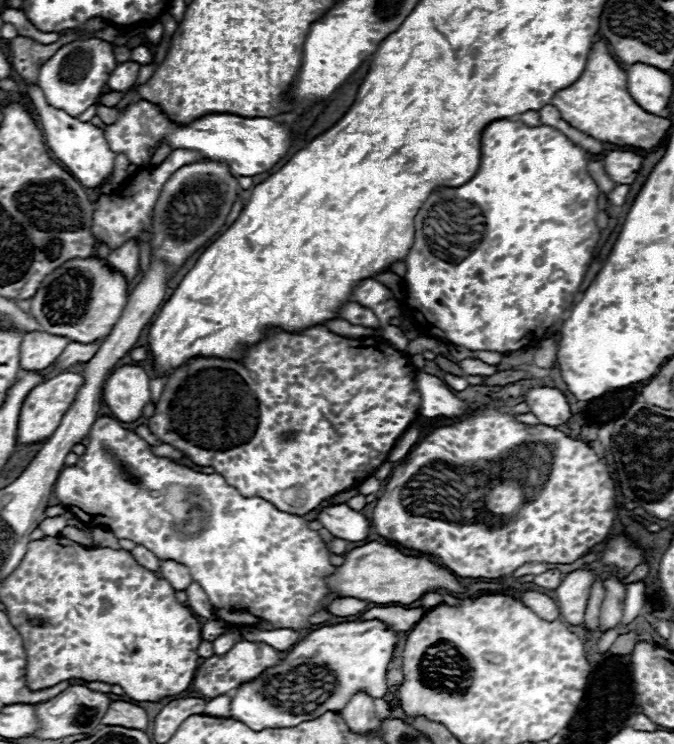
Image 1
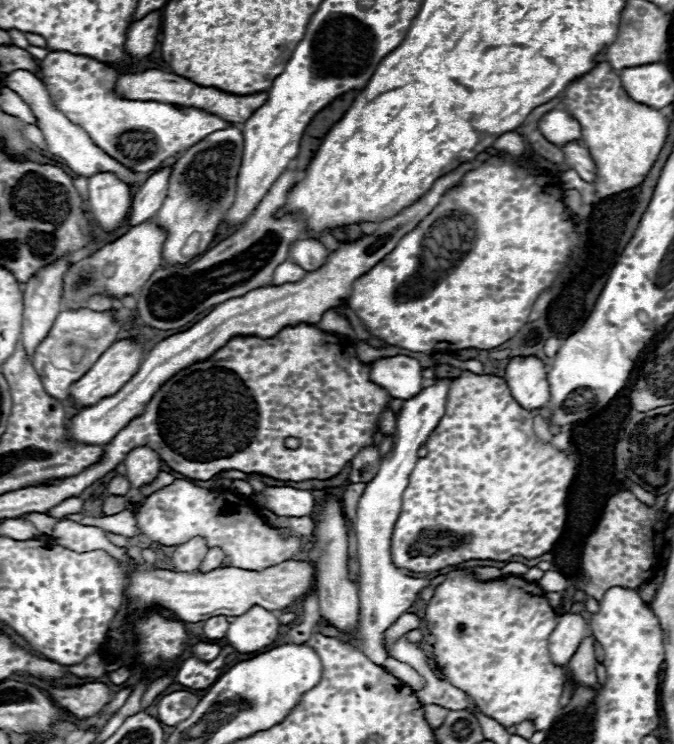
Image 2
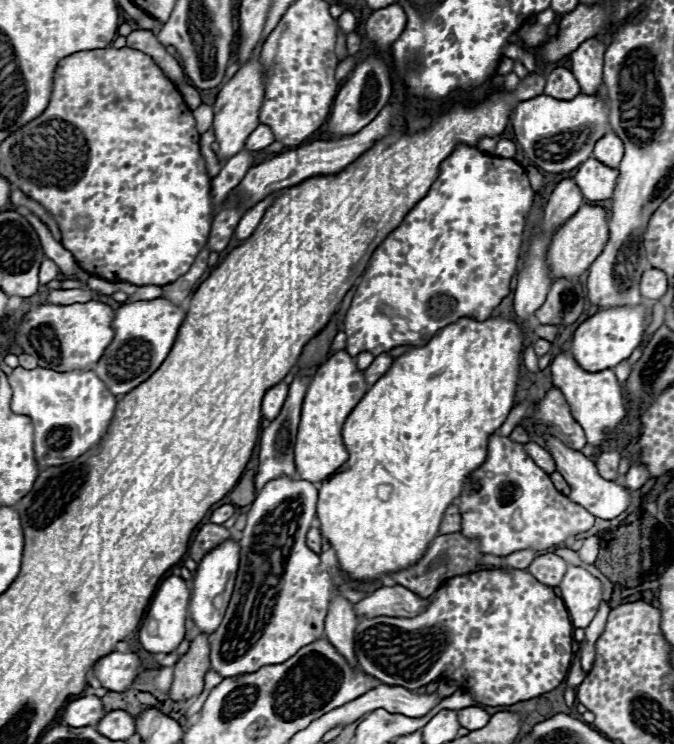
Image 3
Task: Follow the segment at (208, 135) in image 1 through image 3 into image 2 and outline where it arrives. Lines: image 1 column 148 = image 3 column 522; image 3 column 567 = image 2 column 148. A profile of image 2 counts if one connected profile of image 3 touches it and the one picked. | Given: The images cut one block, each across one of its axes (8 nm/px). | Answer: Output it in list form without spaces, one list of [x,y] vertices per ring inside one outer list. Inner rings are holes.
[[[50,52],[38,62],[38,78],[44,82],[54,106],[74,124],[78,124],[92,142],[108,156],[132,172],[150,172],[168,158],[182,154],[208,134],[230,128],[232,124],[216,114],[154,100],[124,100],[112,92],[118,72],[102,62],[70,52]]]

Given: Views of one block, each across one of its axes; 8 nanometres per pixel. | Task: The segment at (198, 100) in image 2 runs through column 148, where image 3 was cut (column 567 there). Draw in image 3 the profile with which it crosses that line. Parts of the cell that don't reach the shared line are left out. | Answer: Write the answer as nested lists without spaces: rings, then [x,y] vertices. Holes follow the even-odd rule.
[[[556,68],[546,78],[544,94],[558,98],[558,100],[572,100],[580,94],[580,86],[578,86],[578,82],[570,70]]]

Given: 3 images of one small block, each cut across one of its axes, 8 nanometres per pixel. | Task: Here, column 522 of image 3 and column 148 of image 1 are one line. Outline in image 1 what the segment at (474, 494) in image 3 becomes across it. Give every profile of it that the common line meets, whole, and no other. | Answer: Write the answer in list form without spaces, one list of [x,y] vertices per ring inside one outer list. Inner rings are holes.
[[[100,416],[100,418],[96,418],[96,422],[94,422],[92,428],[90,428],[88,438],[90,438],[90,442],[88,442],[88,446],[86,446],[86,454],[82,454],[74,466],[64,468],[64,470],[60,472],[56,484],[54,484],[54,496],[58,498],[58,502],[60,502],[62,506],[70,508],[72,512],[82,510],[82,512],[90,514],[90,516],[78,516],[88,528],[106,526],[108,530],[114,532],[116,538],[126,538],[126,540],[132,540],[132,542],[136,542],[136,544],[142,544],[142,546],[146,546],[150,552],[154,552],[160,560],[176,560],[176,562],[180,562],[180,564],[184,564],[184,566],[190,570],[192,580],[198,582],[198,584],[204,588],[204,592],[208,594],[208,600],[212,600],[216,618],[220,618],[220,620],[224,620],[224,622],[228,622],[228,624],[258,626],[258,624],[262,624],[262,622],[270,622],[274,628],[300,628],[300,630],[310,626],[310,624],[308,624],[308,616],[312,616],[314,612],[318,612],[320,600],[328,596],[328,588],[326,588],[326,584],[324,584],[324,576],[328,576],[328,572],[334,572],[334,566],[332,566],[332,562],[330,562],[330,556],[332,556],[332,554],[330,554],[328,548],[324,546],[320,534],[318,534],[316,530],[310,530],[310,528],[306,526],[306,520],[304,520],[304,518],[300,518],[300,516],[296,516],[296,514],[282,512],[282,510],[278,510],[272,502],[268,502],[268,500],[264,500],[264,498],[258,498],[258,496],[246,498],[246,496],[242,496],[236,488],[232,488],[230,484],[226,484],[226,480],[224,480],[220,474],[200,474],[200,472],[194,472],[194,470],[190,470],[190,468],[186,468],[186,466],[180,466],[180,464],[176,464],[176,462],[172,462],[172,460],[168,460],[168,458],[154,456],[154,454],[150,452],[150,446],[148,446],[140,436],[136,436],[132,430],[122,428],[122,424],[120,424],[118,420],[114,420],[114,418],[110,418],[110,416]],[[174,484],[180,486],[180,488],[184,488],[184,492],[188,492],[188,494],[202,496],[202,508],[206,510],[206,524],[204,524],[204,528],[202,528],[198,534],[194,534],[194,536],[188,536],[188,534],[178,532],[178,530],[174,528],[174,526],[176,526],[174,516],[172,516],[170,512],[166,512],[166,508],[164,508],[166,492],[168,492],[168,488],[174,486]]]

